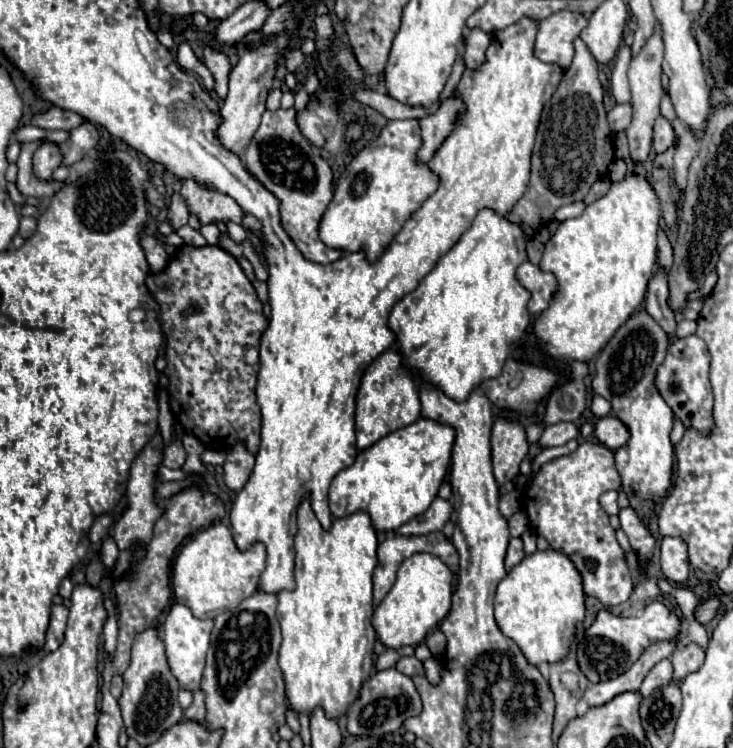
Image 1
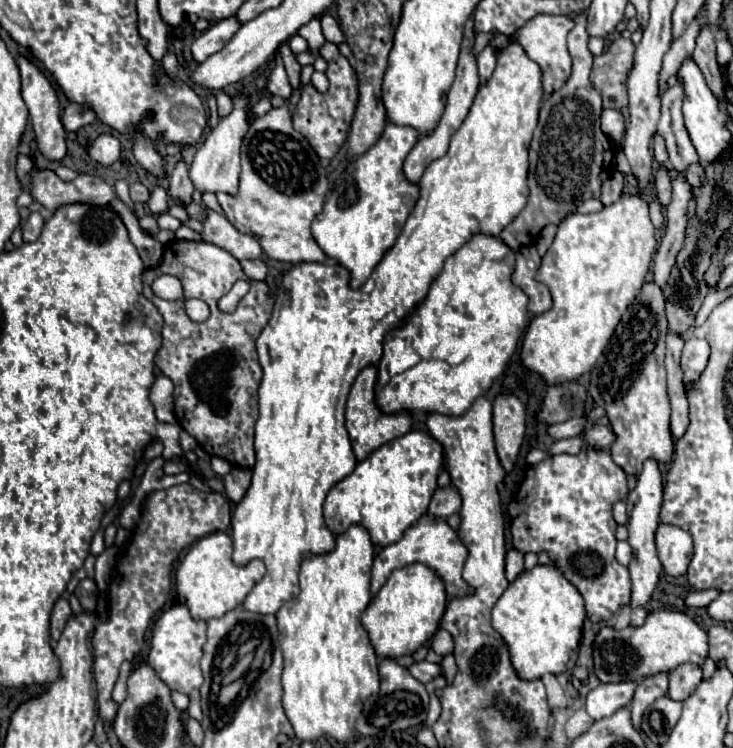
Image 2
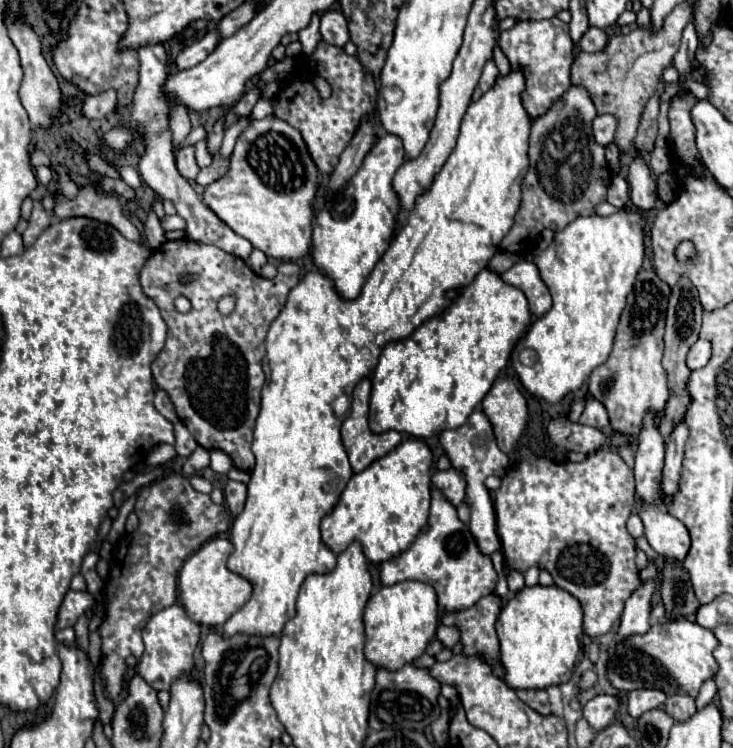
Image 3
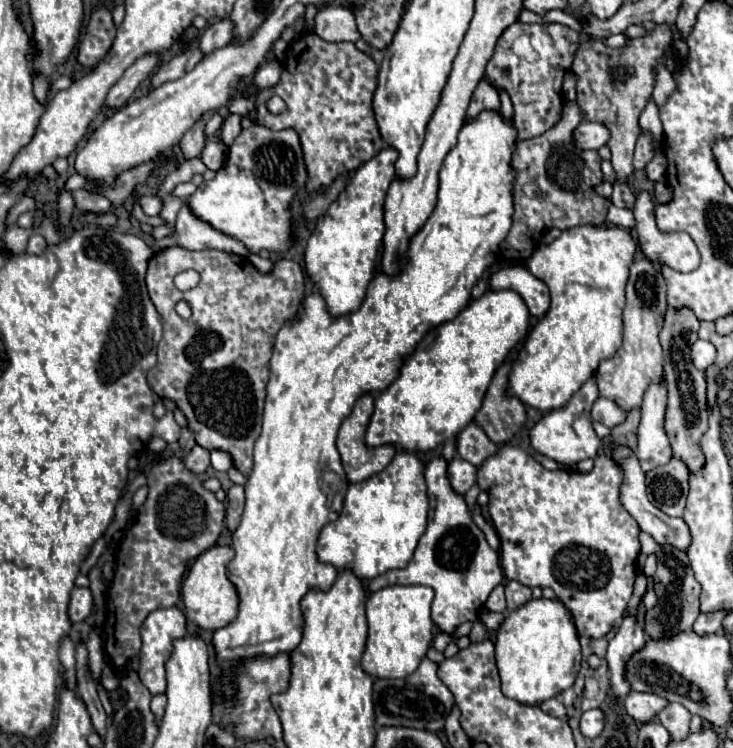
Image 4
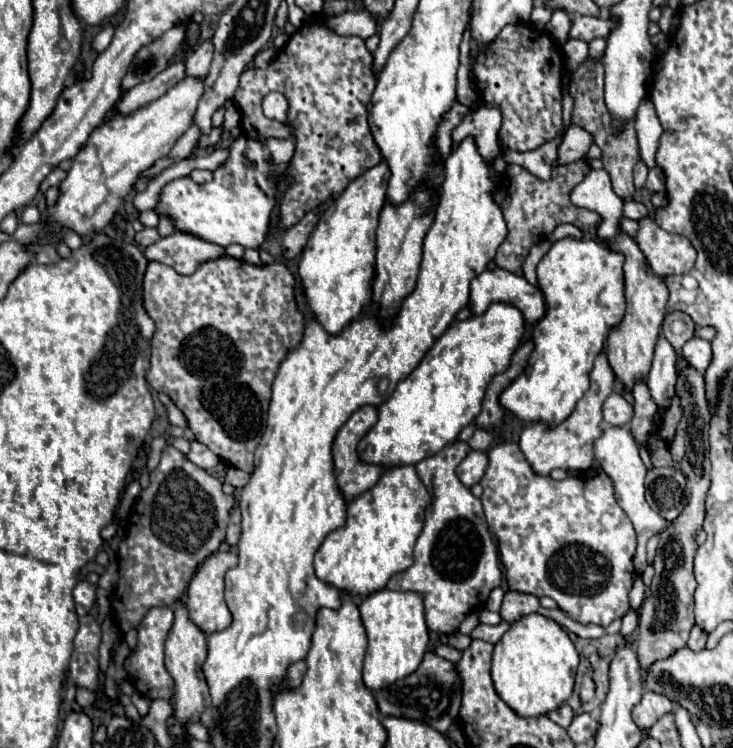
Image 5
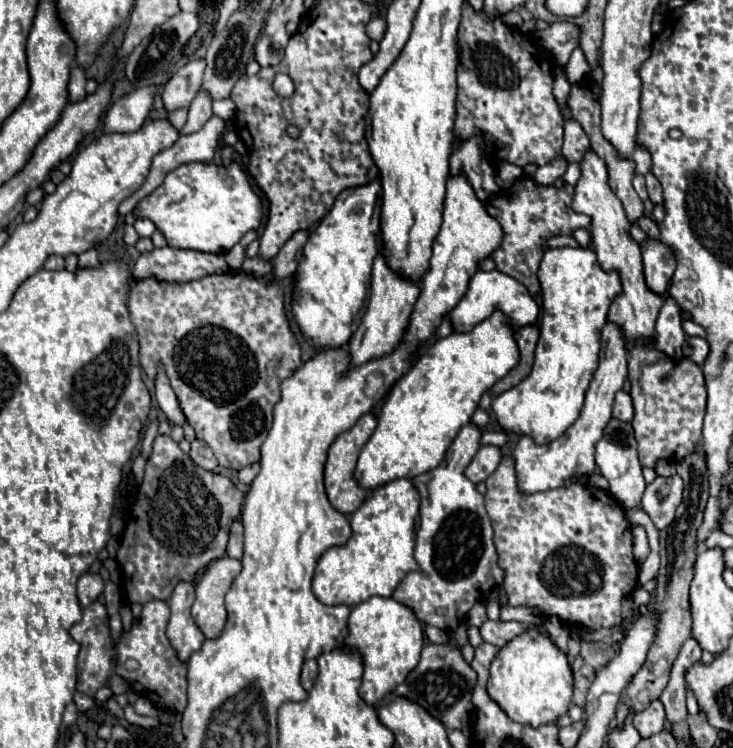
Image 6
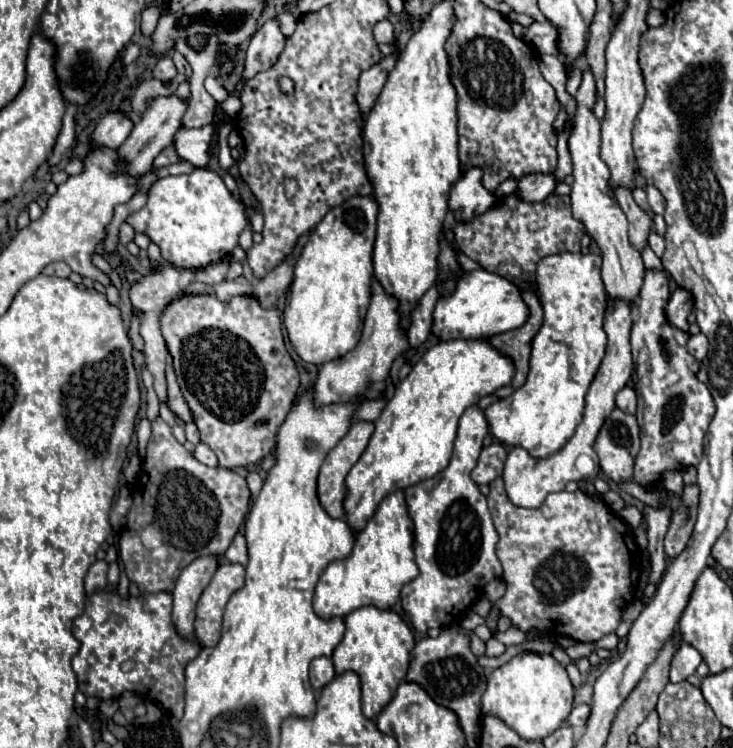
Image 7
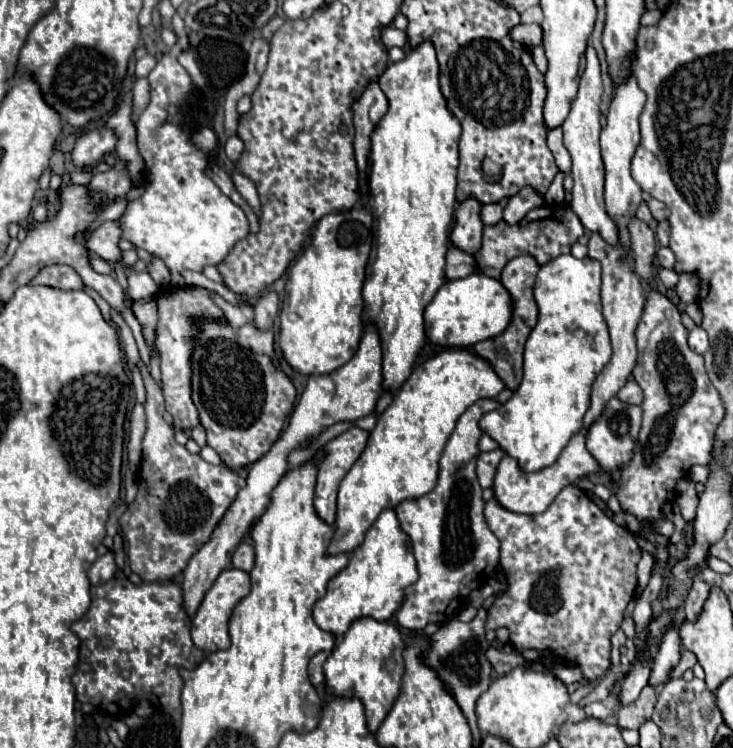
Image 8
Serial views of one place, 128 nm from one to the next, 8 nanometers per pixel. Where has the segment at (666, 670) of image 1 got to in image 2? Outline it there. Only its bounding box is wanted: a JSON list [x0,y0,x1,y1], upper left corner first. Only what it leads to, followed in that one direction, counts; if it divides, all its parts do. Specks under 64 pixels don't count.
[630,674,668,730]

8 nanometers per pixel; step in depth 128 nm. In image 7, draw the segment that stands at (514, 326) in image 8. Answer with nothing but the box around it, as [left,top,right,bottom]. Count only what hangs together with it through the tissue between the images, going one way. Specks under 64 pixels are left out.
[488,290,542,392]

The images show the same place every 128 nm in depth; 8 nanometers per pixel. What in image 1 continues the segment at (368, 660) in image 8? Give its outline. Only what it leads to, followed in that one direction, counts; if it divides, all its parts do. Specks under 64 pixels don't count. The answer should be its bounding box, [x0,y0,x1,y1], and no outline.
[372,554,452,648]

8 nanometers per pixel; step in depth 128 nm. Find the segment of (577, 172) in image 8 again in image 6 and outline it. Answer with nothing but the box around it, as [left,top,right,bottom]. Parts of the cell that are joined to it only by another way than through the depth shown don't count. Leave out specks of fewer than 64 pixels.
[574,148,664,344]

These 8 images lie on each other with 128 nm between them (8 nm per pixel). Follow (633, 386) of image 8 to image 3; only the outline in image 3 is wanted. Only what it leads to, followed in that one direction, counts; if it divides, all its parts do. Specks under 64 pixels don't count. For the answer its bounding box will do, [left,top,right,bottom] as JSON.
[578,400,610,428]

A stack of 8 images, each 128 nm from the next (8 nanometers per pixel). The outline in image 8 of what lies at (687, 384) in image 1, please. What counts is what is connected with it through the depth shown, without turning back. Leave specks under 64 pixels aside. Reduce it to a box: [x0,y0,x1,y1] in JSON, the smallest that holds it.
[688,326,708,354]

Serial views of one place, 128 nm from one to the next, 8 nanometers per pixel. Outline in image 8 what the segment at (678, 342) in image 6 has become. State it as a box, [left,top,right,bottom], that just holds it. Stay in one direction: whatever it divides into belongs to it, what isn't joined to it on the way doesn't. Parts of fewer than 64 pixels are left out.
[676,272,698,302]

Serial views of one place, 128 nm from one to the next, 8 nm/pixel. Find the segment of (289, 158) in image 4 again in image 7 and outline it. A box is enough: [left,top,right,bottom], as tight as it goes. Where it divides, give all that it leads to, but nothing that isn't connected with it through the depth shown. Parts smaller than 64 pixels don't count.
[126,168,246,268]

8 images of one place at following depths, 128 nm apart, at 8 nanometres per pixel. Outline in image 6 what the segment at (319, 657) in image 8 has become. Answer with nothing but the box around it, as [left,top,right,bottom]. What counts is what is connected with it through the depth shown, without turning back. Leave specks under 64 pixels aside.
[302,660,318,690]

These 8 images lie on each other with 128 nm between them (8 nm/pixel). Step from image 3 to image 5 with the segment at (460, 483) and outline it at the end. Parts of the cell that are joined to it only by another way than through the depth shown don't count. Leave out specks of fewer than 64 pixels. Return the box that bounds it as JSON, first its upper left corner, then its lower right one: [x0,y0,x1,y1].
[456,450,488,486]

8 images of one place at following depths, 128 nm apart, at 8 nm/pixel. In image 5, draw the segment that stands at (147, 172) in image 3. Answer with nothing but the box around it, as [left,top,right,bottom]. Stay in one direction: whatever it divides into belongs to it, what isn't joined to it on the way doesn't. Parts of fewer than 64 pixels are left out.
[144,232,224,276]

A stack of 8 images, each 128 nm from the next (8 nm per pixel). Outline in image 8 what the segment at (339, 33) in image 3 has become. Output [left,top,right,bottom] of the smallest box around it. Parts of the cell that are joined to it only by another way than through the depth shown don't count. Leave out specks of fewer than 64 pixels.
[382,26,406,48]

